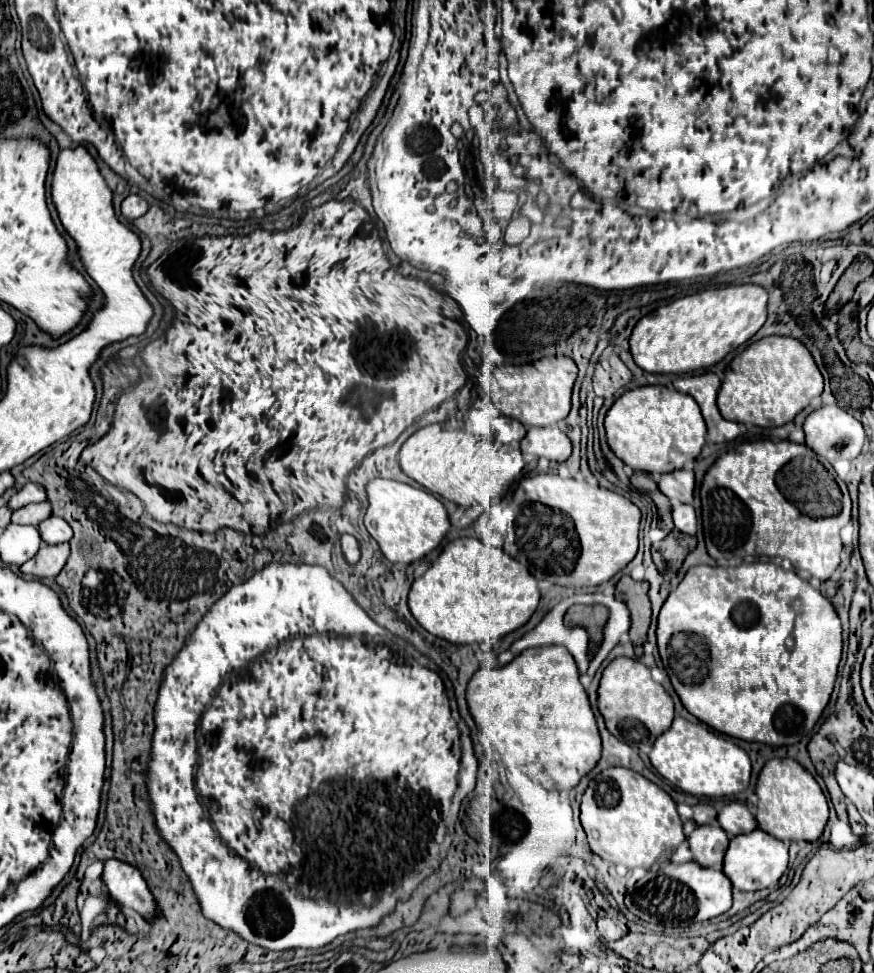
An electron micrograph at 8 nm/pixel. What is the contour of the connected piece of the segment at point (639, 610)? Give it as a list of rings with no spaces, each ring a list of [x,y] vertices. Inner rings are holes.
[[[623,576],[617,584],[615,596],[627,604],[631,612],[631,630],[629,638],[635,646],[641,646],[647,640],[647,630],[651,624],[651,602],[649,602],[649,584],[635,582],[631,576]]]

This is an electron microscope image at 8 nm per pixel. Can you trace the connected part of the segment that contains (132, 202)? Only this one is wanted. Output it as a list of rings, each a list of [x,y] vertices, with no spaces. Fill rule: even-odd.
[[[137,194],[127,196],[127,198],[123,200],[123,204],[121,204],[121,212],[123,212],[127,218],[131,218],[131,220],[143,216],[147,210],[149,210],[147,200],[141,198],[141,196],[137,196]]]

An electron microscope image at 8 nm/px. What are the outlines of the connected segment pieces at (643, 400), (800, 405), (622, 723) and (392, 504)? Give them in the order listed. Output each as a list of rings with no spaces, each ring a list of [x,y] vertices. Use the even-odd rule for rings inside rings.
[[[643,386],[625,392],[609,408],[605,416],[605,430],[609,448],[633,470],[649,474],[665,474],[685,466],[687,458],[697,458],[705,446],[705,420],[697,402],[689,394],[669,390],[665,386]]]
[[[767,336],[749,344],[731,360],[717,396],[717,406],[729,420],[773,428],[791,422],[813,398],[821,396],[821,392],[823,376],[811,352],[795,338]]]
[[[615,658],[603,670],[603,678],[601,678],[601,686],[599,686],[599,712],[605,718],[607,730],[617,740],[621,740],[633,748],[641,748],[641,744],[653,744],[657,740],[657,736],[663,734],[671,726],[671,722],[673,722],[673,700],[665,692],[665,688],[651,678],[651,670],[645,664],[641,664],[633,658]]]
[[[375,478],[367,484],[367,496],[369,508],[365,514],[365,528],[377,540],[385,558],[393,564],[411,564],[421,560],[439,546],[451,528],[447,508],[427,490],[413,488],[397,480]]]

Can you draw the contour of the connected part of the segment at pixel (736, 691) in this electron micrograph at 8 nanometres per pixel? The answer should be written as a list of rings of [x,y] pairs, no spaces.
[[[761,554],[761,556],[745,556],[745,558],[725,560],[725,568],[721,568],[721,566],[693,566],[693,568],[689,568],[689,572],[681,580],[681,584],[665,600],[665,604],[659,612],[659,622],[657,622],[659,654],[661,654],[663,666],[671,678],[671,684],[673,684],[675,692],[679,694],[683,706],[693,716],[697,716],[701,722],[715,728],[717,732],[723,732],[727,736],[741,738],[747,742],[763,742],[763,744],[771,744],[771,746],[795,744],[813,730],[813,726],[821,718],[823,708],[827,706],[827,702],[831,698],[835,678],[837,678],[837,668],[841,662],[841,650],[843,650],[843,630],[841,630],[839,614],[833,608],[833,604],[819,590],[815,590],[819,589],[821,585],[819,579],[812,577],[807,570],[796,569],[795,571],[795,566],[790,570],[783,570],[780,566],[783,559],[787,560],[787,558],[779,558],[779,556],[769,558],[769,556]]]

